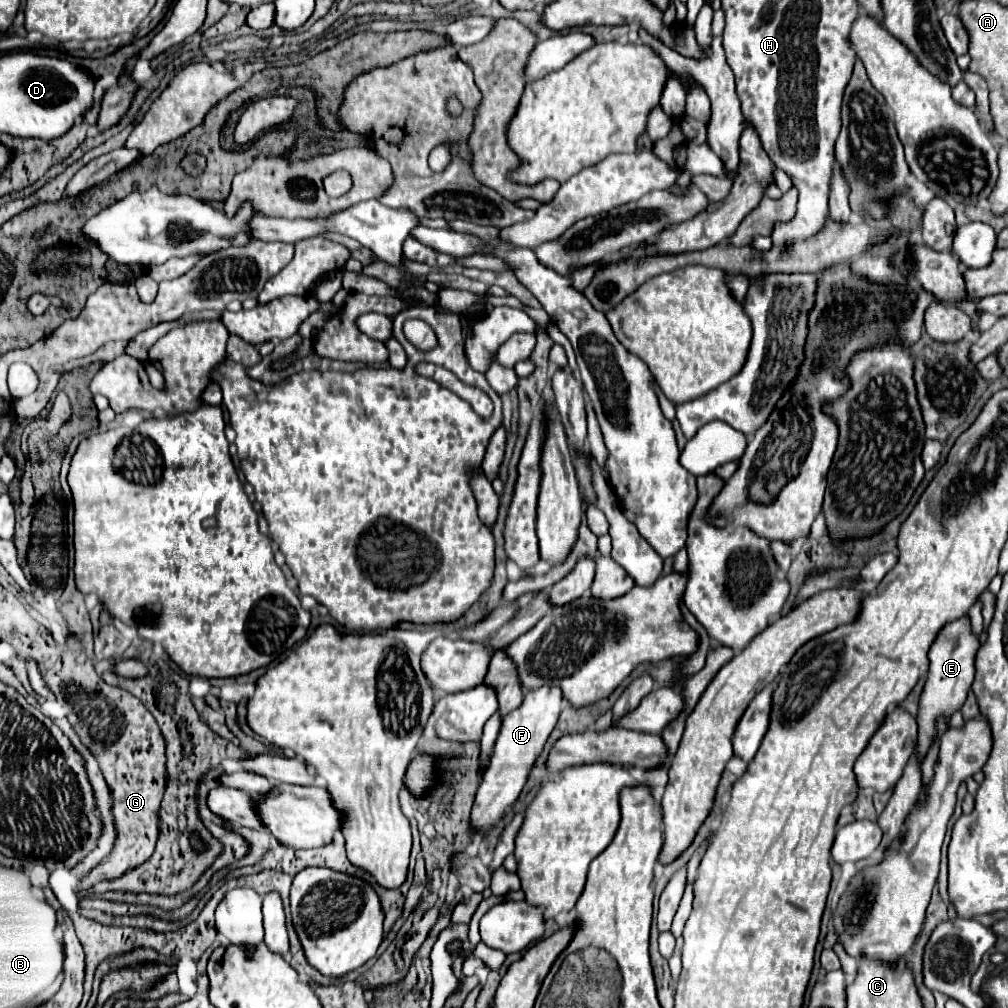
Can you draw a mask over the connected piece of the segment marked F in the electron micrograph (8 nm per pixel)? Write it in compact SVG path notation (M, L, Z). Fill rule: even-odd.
M539 688L535 692L525 692L523 704L515 708L515 712L509 712L503 718L489 768L483 774L483 780L471 810L471 824L479 834L483 834L487 828L499 822L505 814L505 808L515 804L515 800L519 798L519 792L527 780L531 764L535 762L547 736L557 724L561 702L563 702L563 692L559 692L559 688Z

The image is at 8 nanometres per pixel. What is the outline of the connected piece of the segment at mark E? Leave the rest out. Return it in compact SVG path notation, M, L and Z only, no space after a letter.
M961 616L959 620L951 620L951 624L947 624L947 628L943 628L943 632L939 632L939 636L935 638L935 644L931 644L929 650L929 672L927 672L927 682L921 694L921 702L919 702L919 756L923 760L933 736L935 736L935 728L933 728L933 720L937 716L951 716L957 708L963 706L967 692L971 690L971 682L973 682L973 674L975 674L975 652L979 648L979 640L973 636L971 632L971 620L969 616Z

